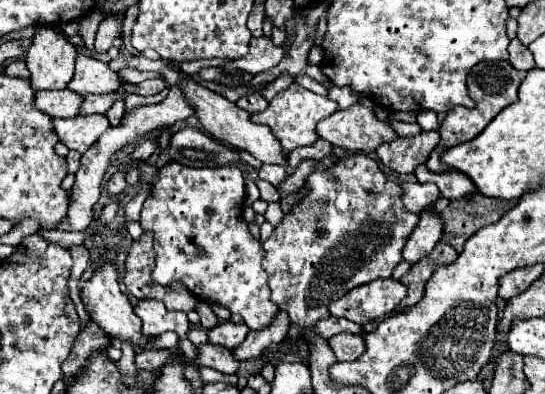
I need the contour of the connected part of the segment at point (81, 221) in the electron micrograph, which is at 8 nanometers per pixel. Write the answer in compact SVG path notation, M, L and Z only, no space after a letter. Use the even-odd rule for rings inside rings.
M176 85L170 87L170 93L168 93L168 97L164 101L160 101L156 105L140 105L140 107L136 107L132 111L126 111L126 115L122 117L122 123L116 125L116 127L110 127L80 159L80 169L76 173L76 181L74 181L74 187L70 191L70 209L68 209L68 215L66 215L70 231L84 231L92 223L92 219L94 219L92 207L94 207L94 203L100 197L100 183L102 183L104 173L106 173L106 169L110 165L110 159L118 151L122 151L126 145L140 143L146 137L146 133L150 133L150 131L154 131L158 127L170 127L176 121L188 119L190 115L194 115L194 111L184 101L182 91Z

